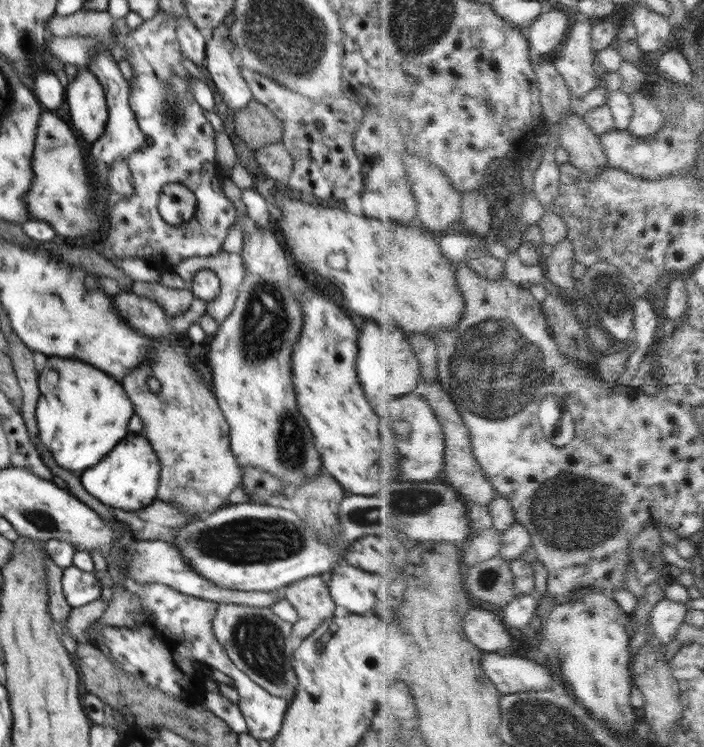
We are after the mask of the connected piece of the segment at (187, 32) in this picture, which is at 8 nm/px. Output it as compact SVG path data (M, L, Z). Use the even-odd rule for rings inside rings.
M178 17L176 34L182 52L199 69L206 62L206 41L196 25L188 17Z

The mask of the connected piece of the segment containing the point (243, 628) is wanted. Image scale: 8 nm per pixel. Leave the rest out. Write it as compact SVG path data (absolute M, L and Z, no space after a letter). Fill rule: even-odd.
M220 603L213 621L213 631L230 660L256 684L270 694L292 700L297 676L293 666L296 646L291 642L293 624L274 614L270 607L251 607L242 603Z

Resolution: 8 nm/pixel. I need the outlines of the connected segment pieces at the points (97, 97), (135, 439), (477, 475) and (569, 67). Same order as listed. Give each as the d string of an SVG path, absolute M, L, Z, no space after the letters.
M79 69L65 88L65 100L74 130L91 146L104 134L109 119L103 86L91 70Z
M128 433L96 466L80 476L88 494L102 504L120 510L140 510L157 498L161 466L148 439L140 433Z
M425 333L409 334L409 336L423 368L422 380L415 391L419 392L422 397L426 397L444 425L447 437L446 481L458 490L462 499L469 505L478 503L490 507L498 494L497 488L491 480L488 480L488 475L475 455L473 436L468 423L462 417L459 405L455 402L451 392L444 388L439 369L440 348L434 337Z
M580 14L556 60L560 73L564 74L573 92L574 106L582 103L585 96L602 80L594 70L594 54L597 53L593 39L594 25L595 22L588 15Z

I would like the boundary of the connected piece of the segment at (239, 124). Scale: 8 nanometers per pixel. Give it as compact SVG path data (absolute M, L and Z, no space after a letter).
M252 99L244 108L235 111L235 132L252 150L283 140L283 124L259 100Z

